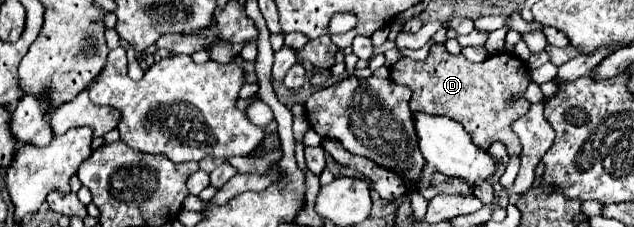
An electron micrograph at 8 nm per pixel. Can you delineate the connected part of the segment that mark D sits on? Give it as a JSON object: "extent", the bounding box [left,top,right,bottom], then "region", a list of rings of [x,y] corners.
{"extent":[391,44,533,156],"region":[[[433,44],[429,56],[421,62],[411,58],[401,58],[391,66],[391,80],[407,86],[413,94],[409,106],[417,106],[417,110],[427,114],[443,114],[463,124],[463,128],[471,134],[473,144],[481,150],[489,150],[493,142],[503,142],[507,146],[509,156],[521,156],[519,138],[511,132],[511,124],[529,112],[531,102],[523,96],[513,106],[507,106],[505,100],[511,94],[523,94],[527,86],[533,82],[531,72],[525,64],[511,54],[493,54],[487,60],[475,64],[469,62],[463,54],[451,56],[443,44]]]}

